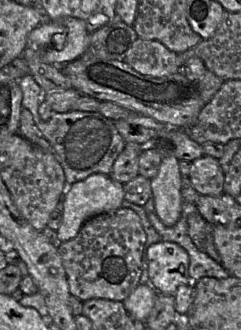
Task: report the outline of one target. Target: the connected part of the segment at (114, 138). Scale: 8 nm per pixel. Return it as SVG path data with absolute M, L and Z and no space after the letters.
M31 74L20 77L18 84L23 95L22 108L31 112L40 133L51 144L54 156L64 170L66 181L62 195L66 195L74 183L84 180L92 174L110 176L113 164L126 144L114 122L99 112L84 111L55 112L48 121L43 121L38 113L43 89L36 83Z

